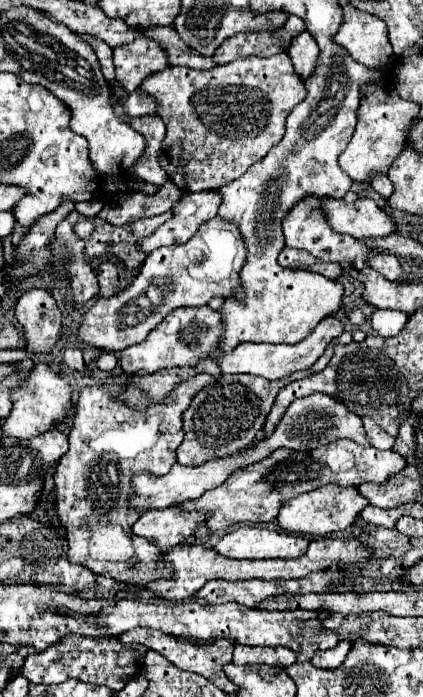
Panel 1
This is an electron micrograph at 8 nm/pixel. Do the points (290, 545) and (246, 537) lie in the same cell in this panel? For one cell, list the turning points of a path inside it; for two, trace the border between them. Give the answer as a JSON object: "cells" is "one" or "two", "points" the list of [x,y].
{"cells":"one","points":[[268,544]]}

